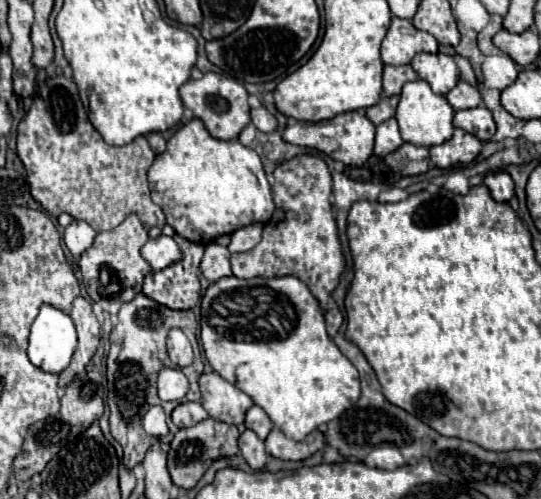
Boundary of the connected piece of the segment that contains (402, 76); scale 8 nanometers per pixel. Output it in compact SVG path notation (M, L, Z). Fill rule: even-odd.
M385 65L385 71L383 71L383 91L387 97L391 95L399 95L403 85L407 81L415 81L417 79L417 73L413 71L411 65Z

